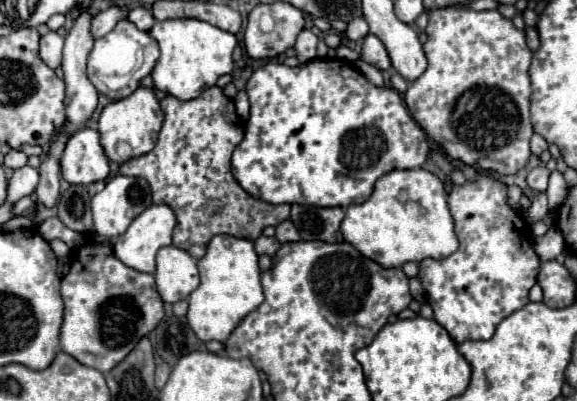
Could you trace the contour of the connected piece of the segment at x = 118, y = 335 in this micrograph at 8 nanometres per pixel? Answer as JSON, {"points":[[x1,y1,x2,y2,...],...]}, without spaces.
{"points":[[93,238,71,252,69,274,61,280,61,298,65,304,63,324,59,332,61,350,77,358,81,364,97,368,99,372,113,370,135,346,161,322,165,310,159,292,155,290,155,276,125,266,115,254,113,244,101,244]]}

